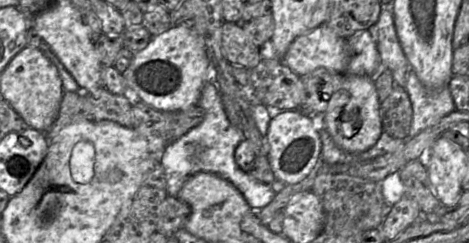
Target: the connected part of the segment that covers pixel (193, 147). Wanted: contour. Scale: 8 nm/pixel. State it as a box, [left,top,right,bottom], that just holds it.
[160,81,280,210]

